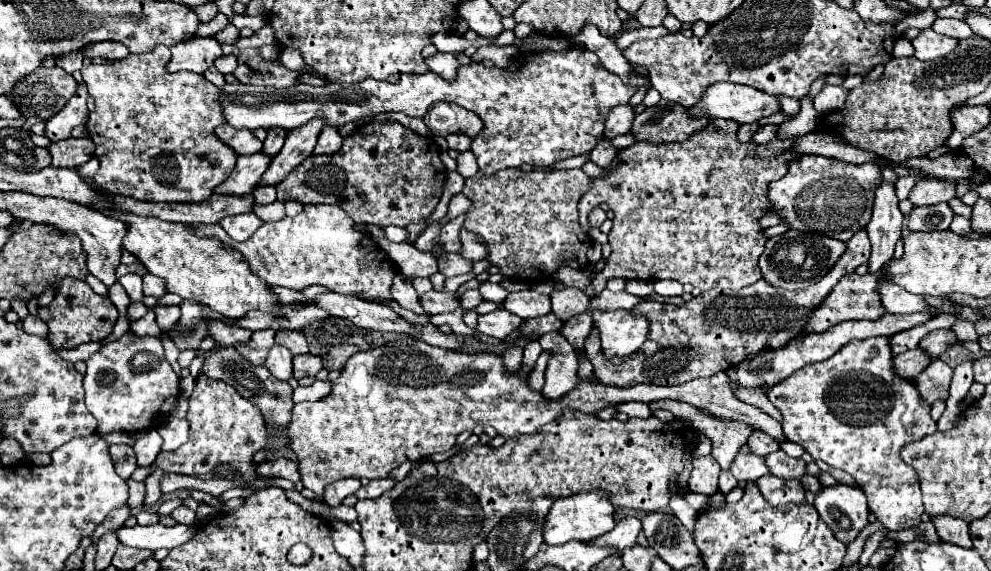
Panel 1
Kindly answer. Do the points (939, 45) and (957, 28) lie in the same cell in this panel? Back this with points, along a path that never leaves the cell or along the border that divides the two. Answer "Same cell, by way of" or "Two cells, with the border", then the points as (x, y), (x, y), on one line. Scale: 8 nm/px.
Two cells, with the border (932, 27), (933, 31), (936, 31), (937, 33), (943, 34), (944, 36), (956, 37), (960, 40)

